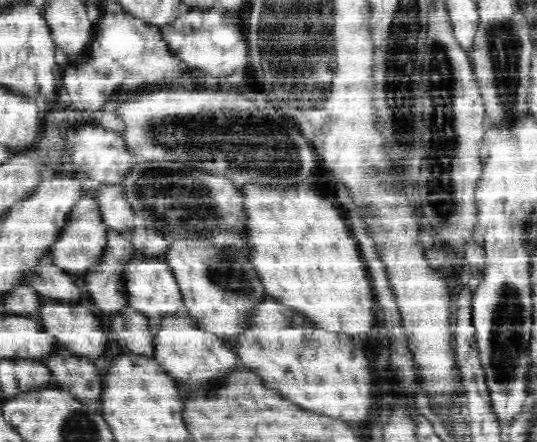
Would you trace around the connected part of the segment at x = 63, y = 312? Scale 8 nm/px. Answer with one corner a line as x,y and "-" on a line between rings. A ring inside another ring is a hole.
43,301
38,314
43,320
46,330
57,339
58,345
65,350
77,353
77,356
89,358
92,361
105,351
107,333
103,329
101,321
82,306
71,306
71,304
59,303
59,301

